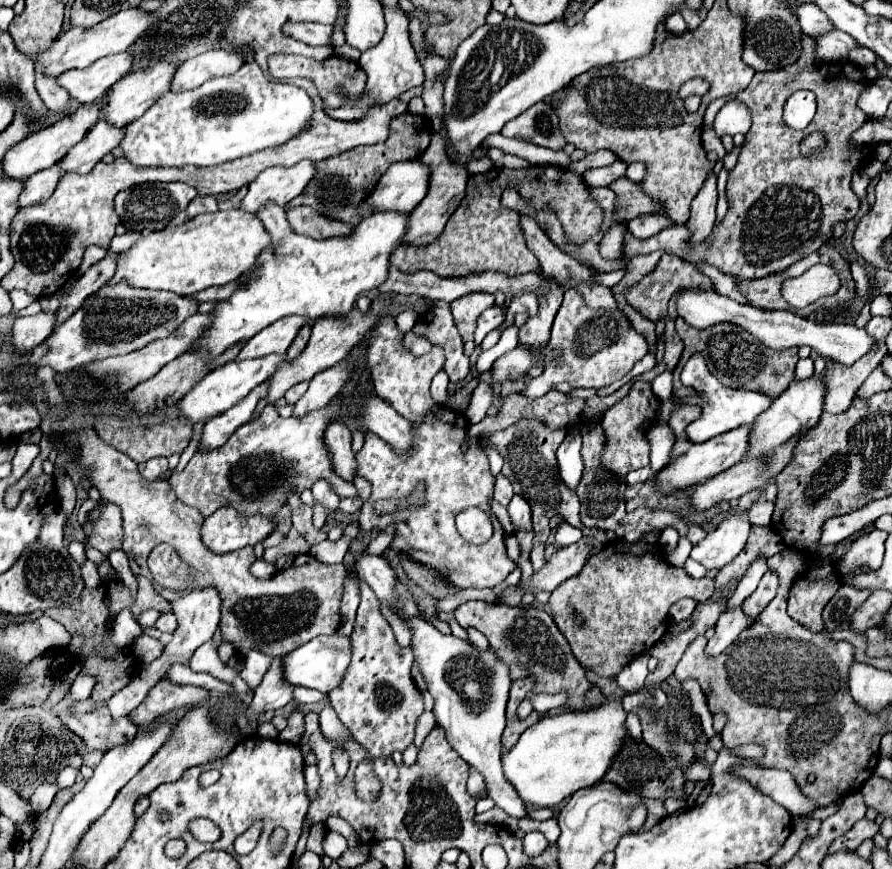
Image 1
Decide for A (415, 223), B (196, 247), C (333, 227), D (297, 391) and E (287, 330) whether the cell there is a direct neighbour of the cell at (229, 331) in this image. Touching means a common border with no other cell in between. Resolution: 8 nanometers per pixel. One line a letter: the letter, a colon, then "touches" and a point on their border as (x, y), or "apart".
A: touches (405, 228)
B: touches (264, 248)
C: touches (309, 235)
D: apart
E: touches (275, 322)

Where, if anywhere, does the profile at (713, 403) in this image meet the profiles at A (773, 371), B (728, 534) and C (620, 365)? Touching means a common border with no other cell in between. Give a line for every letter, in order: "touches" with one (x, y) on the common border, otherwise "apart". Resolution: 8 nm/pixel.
A: touches (721, 381)
B: apart
C: apart

